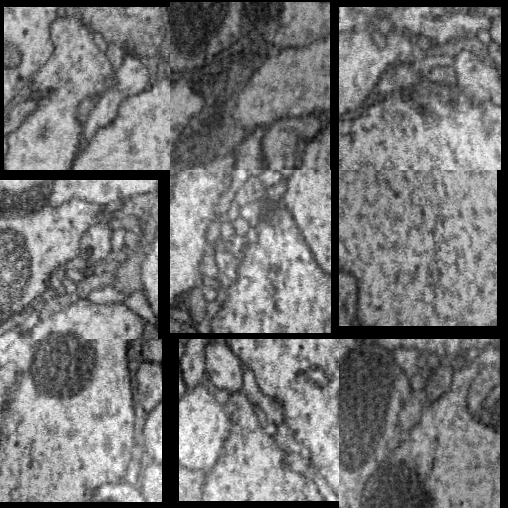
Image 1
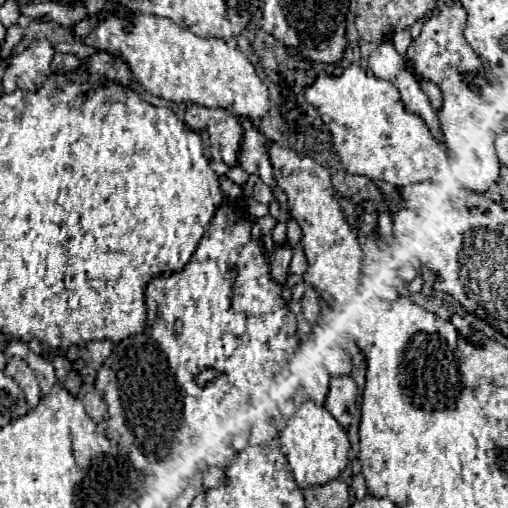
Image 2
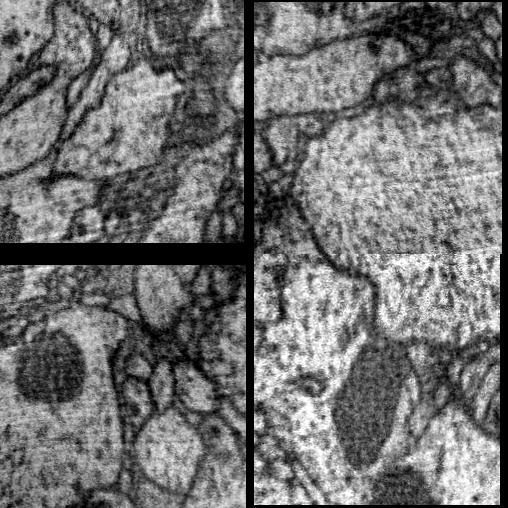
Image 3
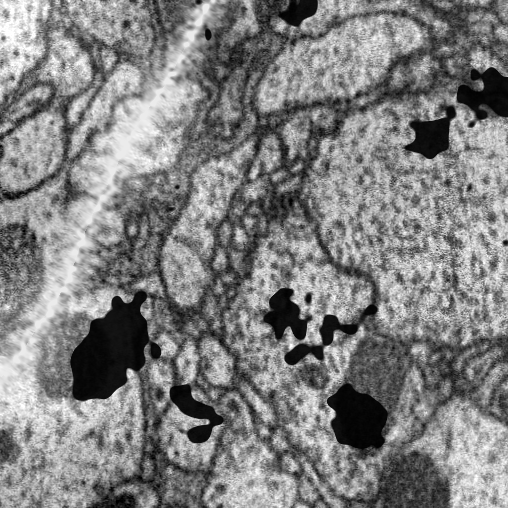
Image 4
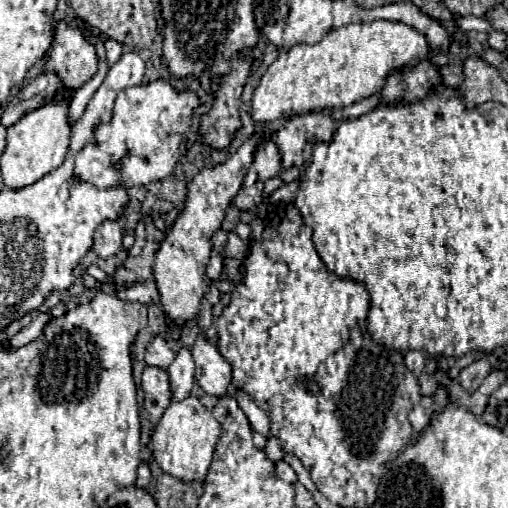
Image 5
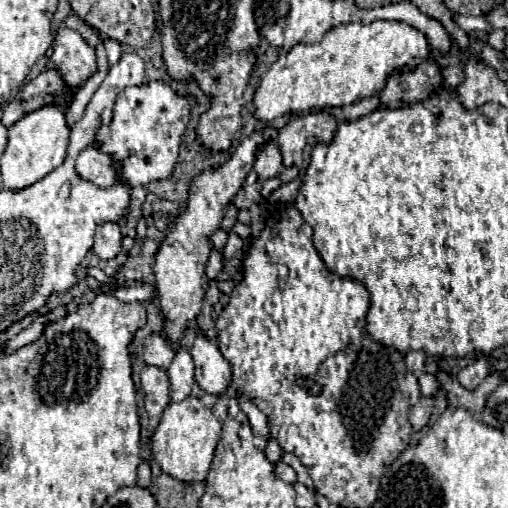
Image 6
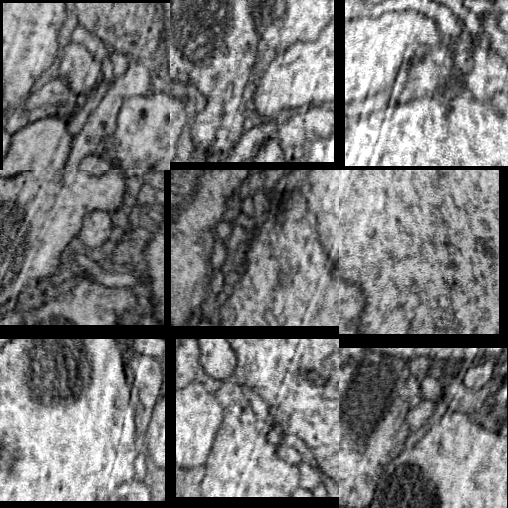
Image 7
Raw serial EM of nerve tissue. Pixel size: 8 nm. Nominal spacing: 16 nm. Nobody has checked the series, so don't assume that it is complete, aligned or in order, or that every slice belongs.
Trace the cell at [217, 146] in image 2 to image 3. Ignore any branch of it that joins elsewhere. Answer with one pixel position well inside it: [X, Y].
[282, 136]

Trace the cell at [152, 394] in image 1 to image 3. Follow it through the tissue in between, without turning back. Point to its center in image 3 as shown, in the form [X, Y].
[138, 398]

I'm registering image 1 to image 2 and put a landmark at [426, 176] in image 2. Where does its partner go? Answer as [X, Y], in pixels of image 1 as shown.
[77, 193]

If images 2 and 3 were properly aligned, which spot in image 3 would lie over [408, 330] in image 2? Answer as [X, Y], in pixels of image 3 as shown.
[71, 331]

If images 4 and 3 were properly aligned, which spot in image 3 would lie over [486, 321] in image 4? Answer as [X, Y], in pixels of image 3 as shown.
[484, 318]

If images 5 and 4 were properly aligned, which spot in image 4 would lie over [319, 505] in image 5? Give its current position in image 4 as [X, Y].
[324, 497]

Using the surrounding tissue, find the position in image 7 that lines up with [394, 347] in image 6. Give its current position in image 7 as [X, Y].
[398, 356]

